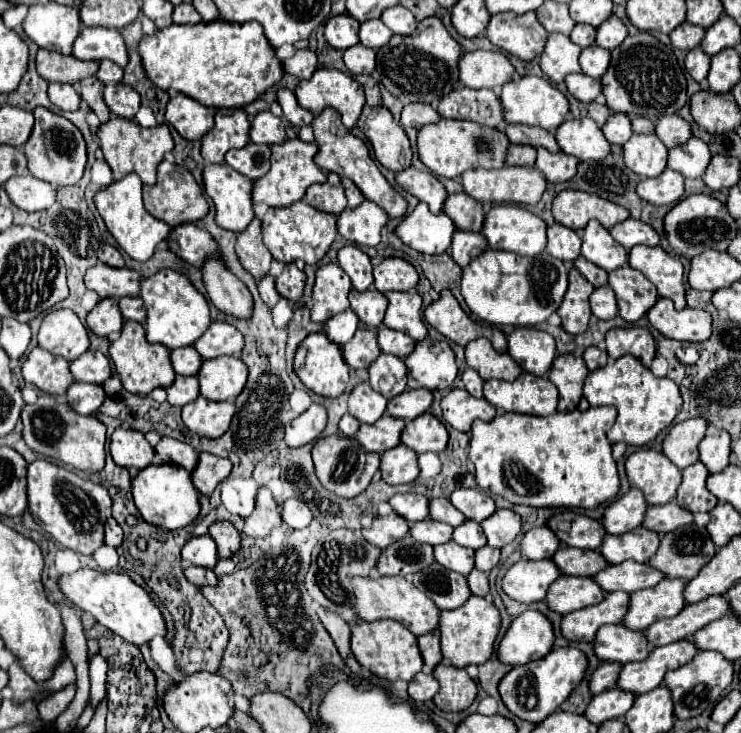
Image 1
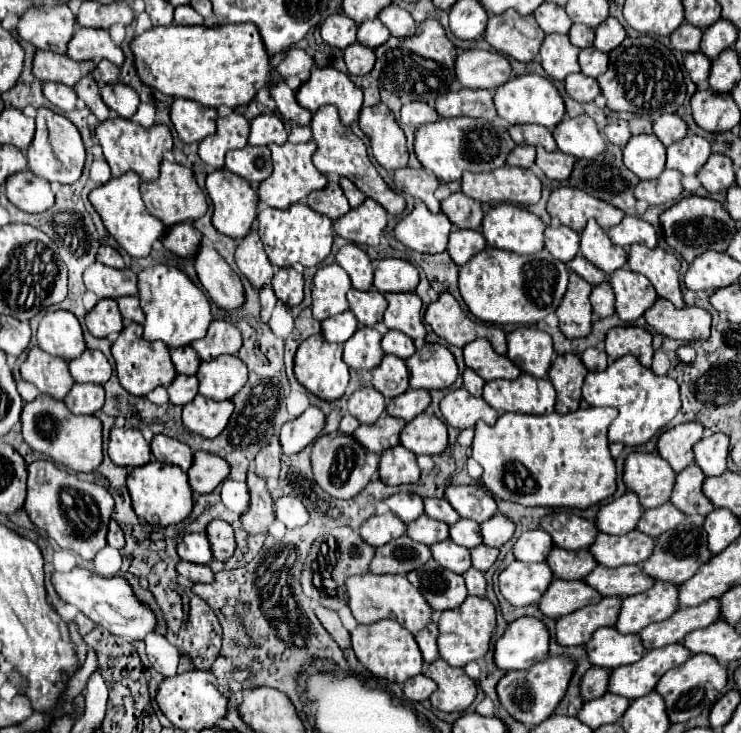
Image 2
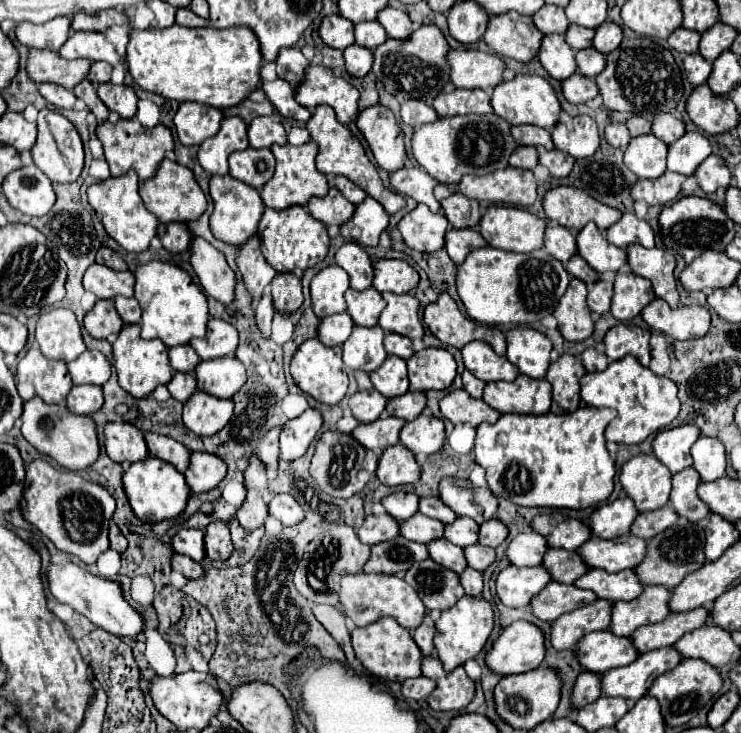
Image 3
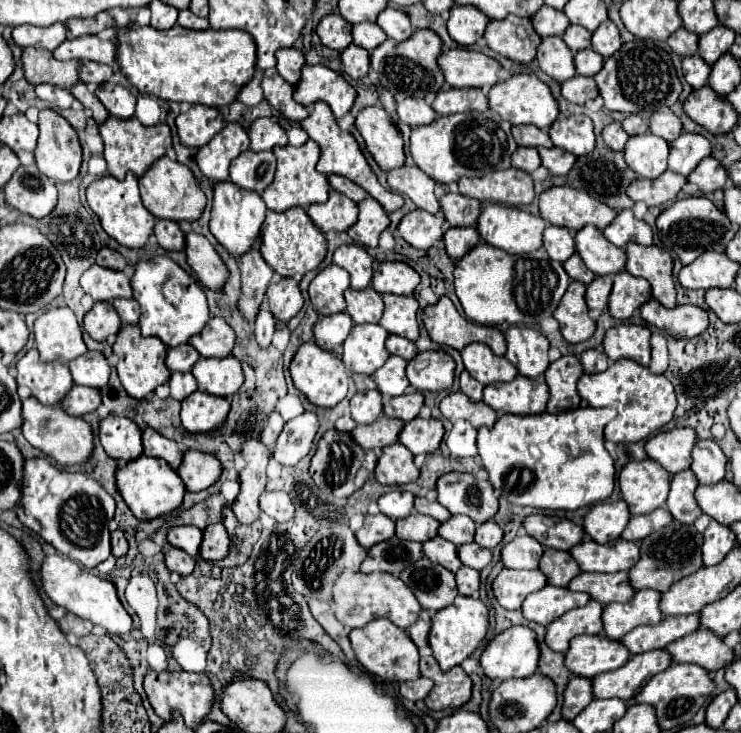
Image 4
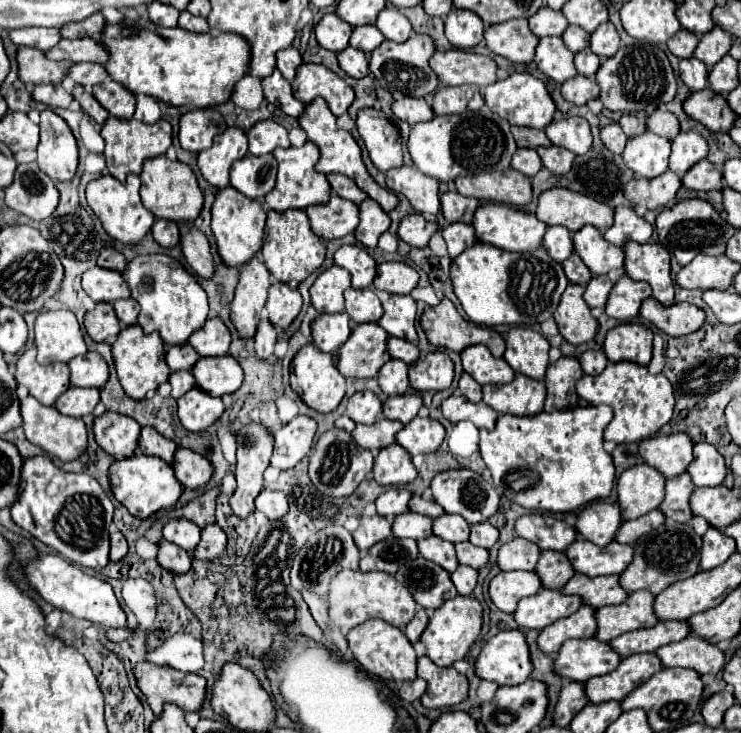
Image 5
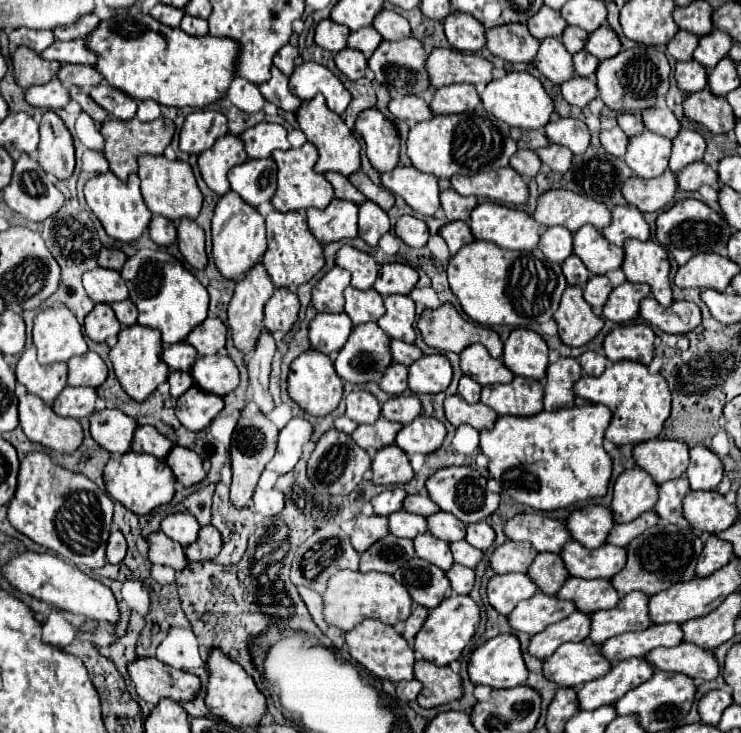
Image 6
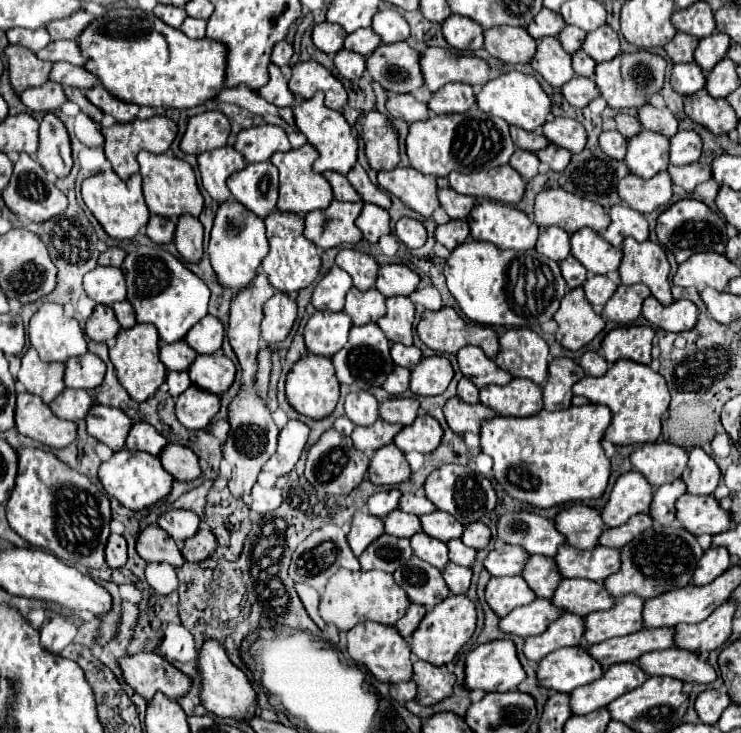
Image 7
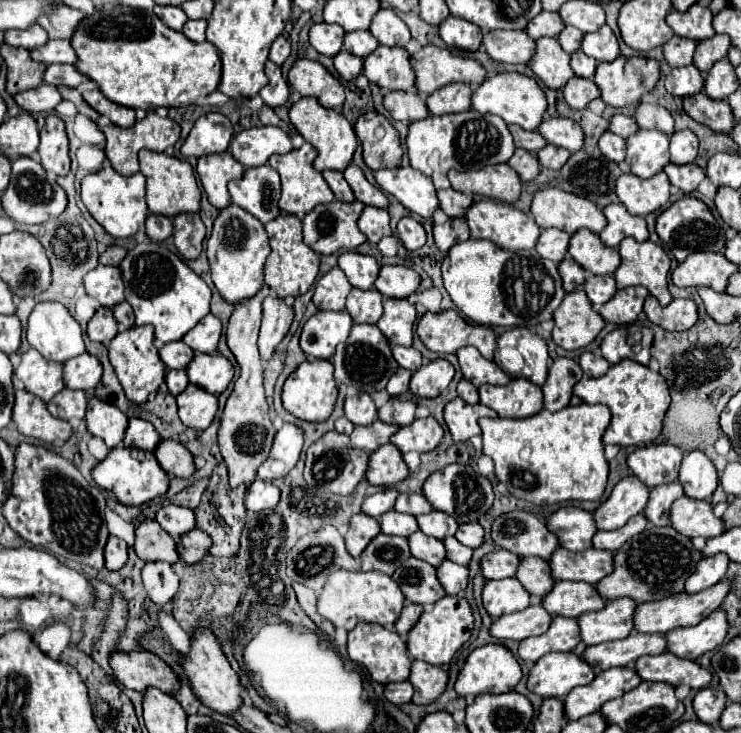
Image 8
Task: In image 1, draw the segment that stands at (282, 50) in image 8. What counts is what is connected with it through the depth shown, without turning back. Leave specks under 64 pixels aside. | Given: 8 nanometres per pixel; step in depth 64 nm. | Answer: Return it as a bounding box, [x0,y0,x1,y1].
[282,50,316,80]

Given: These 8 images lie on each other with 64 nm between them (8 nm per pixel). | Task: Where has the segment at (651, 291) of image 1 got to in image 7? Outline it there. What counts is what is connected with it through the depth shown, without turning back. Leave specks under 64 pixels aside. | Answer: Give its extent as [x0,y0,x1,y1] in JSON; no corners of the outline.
[602,284,650,324]

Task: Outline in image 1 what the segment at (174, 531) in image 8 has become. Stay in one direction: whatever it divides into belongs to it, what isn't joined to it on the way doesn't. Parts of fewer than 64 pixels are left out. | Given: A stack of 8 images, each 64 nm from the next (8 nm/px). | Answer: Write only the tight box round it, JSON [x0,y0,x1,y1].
[182,534,218,568]

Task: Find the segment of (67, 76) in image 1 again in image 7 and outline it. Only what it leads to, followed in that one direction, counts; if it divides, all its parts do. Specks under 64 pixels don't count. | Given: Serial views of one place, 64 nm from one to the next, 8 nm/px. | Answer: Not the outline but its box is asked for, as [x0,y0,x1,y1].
[4,44,50,94]

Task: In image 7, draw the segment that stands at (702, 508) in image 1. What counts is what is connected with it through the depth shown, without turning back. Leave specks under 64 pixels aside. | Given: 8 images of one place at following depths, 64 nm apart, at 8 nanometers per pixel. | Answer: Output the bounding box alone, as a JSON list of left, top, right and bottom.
[650,480,686,526]

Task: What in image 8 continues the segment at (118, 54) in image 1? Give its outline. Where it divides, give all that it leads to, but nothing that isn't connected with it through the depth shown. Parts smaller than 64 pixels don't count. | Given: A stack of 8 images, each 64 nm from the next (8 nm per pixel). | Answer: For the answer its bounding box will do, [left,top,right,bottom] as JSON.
[30,40,76,64]

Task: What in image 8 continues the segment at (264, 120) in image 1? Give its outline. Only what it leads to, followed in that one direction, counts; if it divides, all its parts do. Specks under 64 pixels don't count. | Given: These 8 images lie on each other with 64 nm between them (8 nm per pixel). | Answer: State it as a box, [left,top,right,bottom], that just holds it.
[228,126,292,168]

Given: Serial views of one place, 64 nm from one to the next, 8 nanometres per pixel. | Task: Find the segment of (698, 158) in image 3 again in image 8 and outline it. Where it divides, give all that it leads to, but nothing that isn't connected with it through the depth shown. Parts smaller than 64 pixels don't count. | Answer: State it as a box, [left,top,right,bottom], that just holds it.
[670,130,698,164]

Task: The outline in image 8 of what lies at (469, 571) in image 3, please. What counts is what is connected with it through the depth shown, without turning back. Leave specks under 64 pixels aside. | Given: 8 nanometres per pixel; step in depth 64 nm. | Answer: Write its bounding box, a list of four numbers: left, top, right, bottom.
[436,560,468,596]

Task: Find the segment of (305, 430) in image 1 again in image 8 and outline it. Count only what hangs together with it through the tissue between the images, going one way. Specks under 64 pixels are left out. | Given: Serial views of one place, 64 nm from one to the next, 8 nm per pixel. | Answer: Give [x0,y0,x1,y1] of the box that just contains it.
[256,424,302,478]

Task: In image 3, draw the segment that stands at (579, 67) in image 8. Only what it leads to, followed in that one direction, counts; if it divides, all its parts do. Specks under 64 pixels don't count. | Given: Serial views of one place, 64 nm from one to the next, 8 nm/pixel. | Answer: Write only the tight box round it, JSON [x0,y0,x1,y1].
[576,48,606,78]

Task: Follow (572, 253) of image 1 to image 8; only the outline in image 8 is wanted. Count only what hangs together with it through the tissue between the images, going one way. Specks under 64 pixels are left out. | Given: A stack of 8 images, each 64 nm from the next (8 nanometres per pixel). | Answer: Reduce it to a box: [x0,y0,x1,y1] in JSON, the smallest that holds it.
[536,228,570,262]

